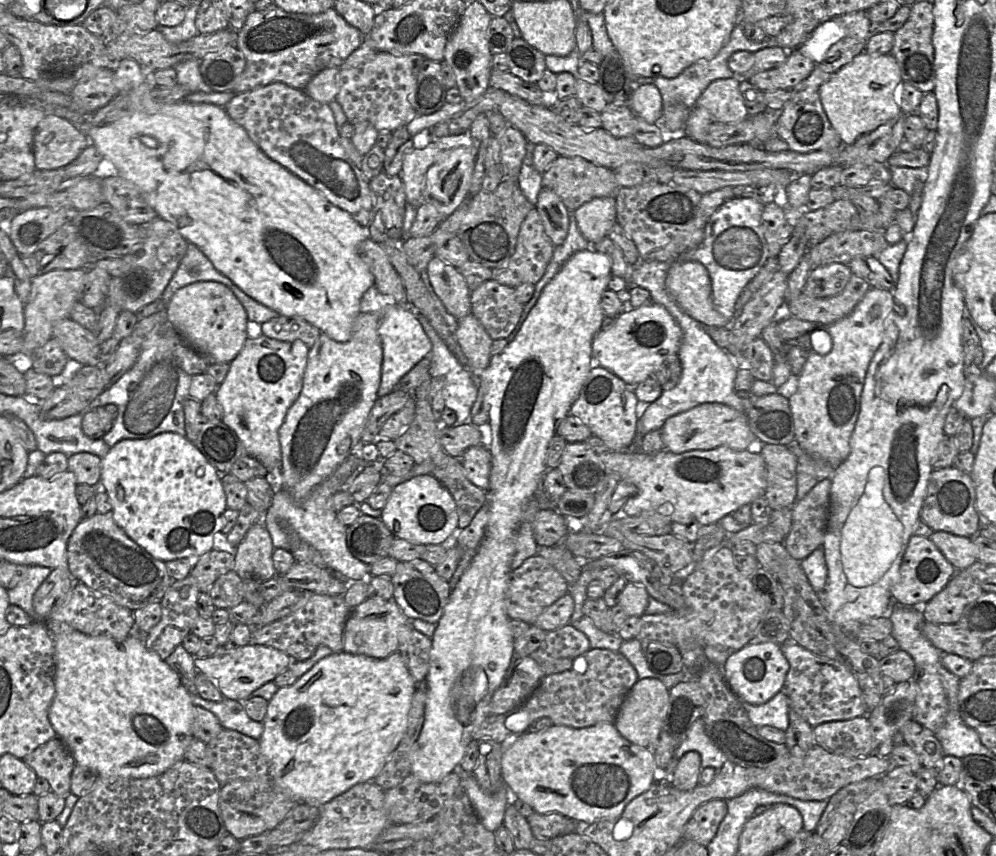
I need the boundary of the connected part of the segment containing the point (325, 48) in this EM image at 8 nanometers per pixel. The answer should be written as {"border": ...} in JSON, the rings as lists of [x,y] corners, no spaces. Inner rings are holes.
{"border":[[[273,3],[264,10],[251,12],[238,31],[237,49],[245,58],[245,69],[238,78],[238,84],[231,91],[245,93],[272,83],[284,83],[291,88],[304,90],[311,78],[325,68],[339,68],[348,56],[366,39],[359,29],[351,26],[332,7],[317,14],[290,13]]]}

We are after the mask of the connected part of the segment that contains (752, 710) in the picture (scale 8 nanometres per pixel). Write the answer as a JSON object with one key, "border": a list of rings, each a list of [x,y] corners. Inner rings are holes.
{"border":[[[784,691],[778,692],[763,705],[752,705],[742,702],[749,718],[756,727],[772,726],[784,732],[789,727],[788,698]]]}

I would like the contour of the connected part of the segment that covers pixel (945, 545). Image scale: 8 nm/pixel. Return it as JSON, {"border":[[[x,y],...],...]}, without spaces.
{"border":[[[934,531],[929,538],[957,570],[965,570],[978,561],[978,548],[970,537]]]}

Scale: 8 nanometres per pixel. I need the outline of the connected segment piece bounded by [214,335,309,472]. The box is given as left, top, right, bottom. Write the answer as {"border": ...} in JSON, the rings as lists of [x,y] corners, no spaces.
{"border":[[[262,335],[257,338],[248,338],[240,353],[229,363],[229,370],[224,381],[214,392],[222,409],[222,422],[236,433],[248,456],[257,459],[268,472],[280,465],[279,428],[288,409],[301,391],[308,353],[309,348],[298,340],[283,342]]]}

